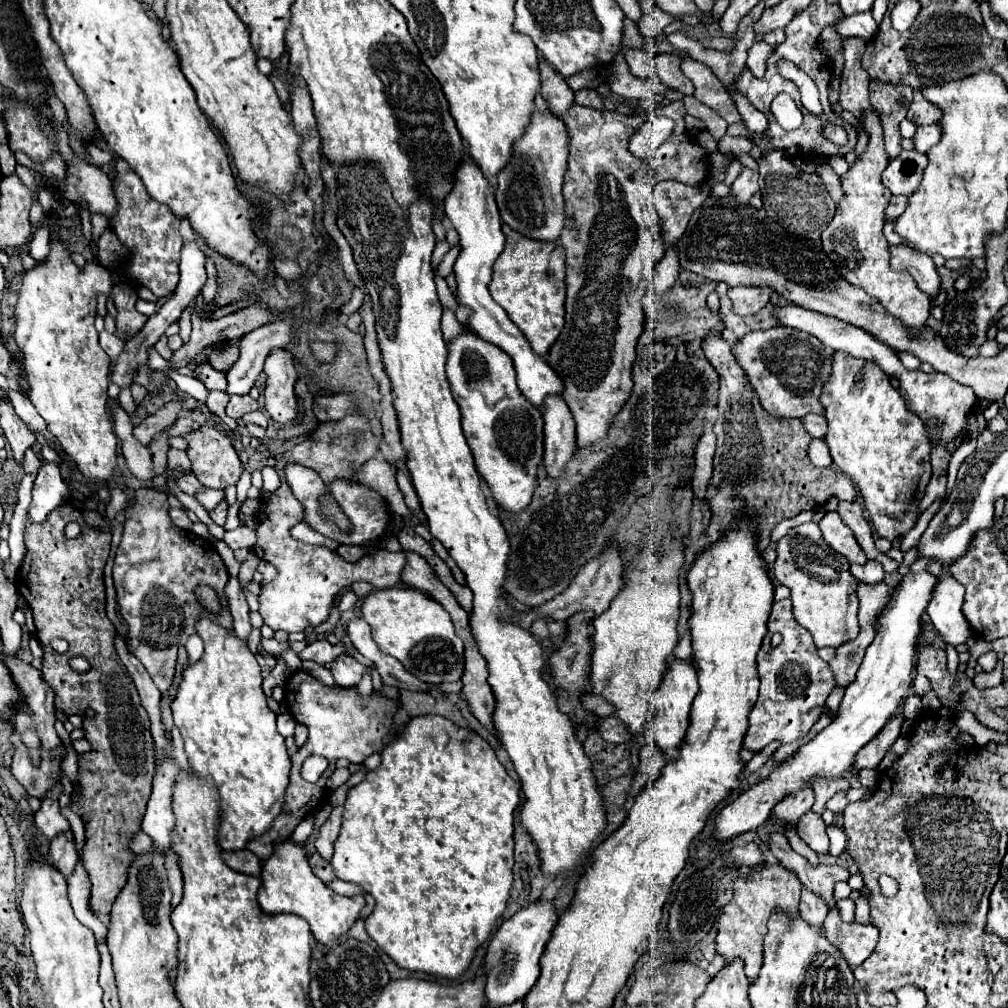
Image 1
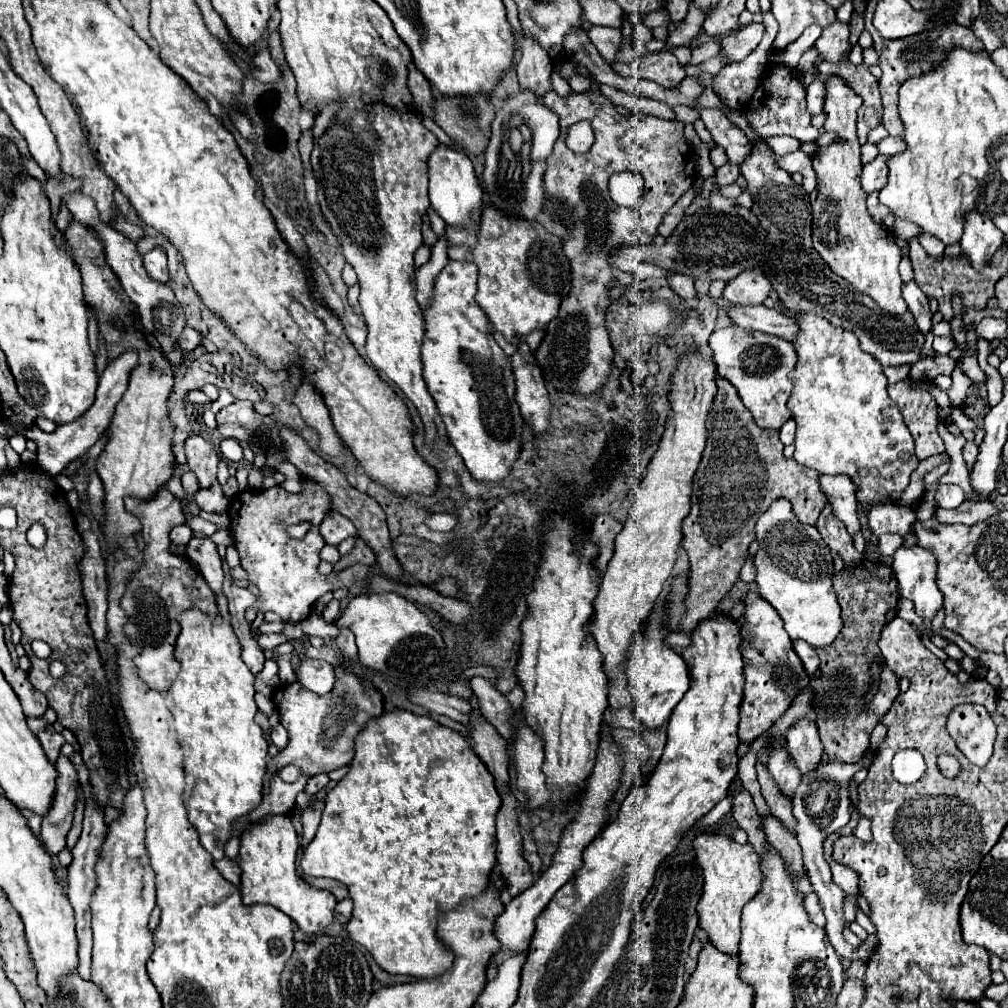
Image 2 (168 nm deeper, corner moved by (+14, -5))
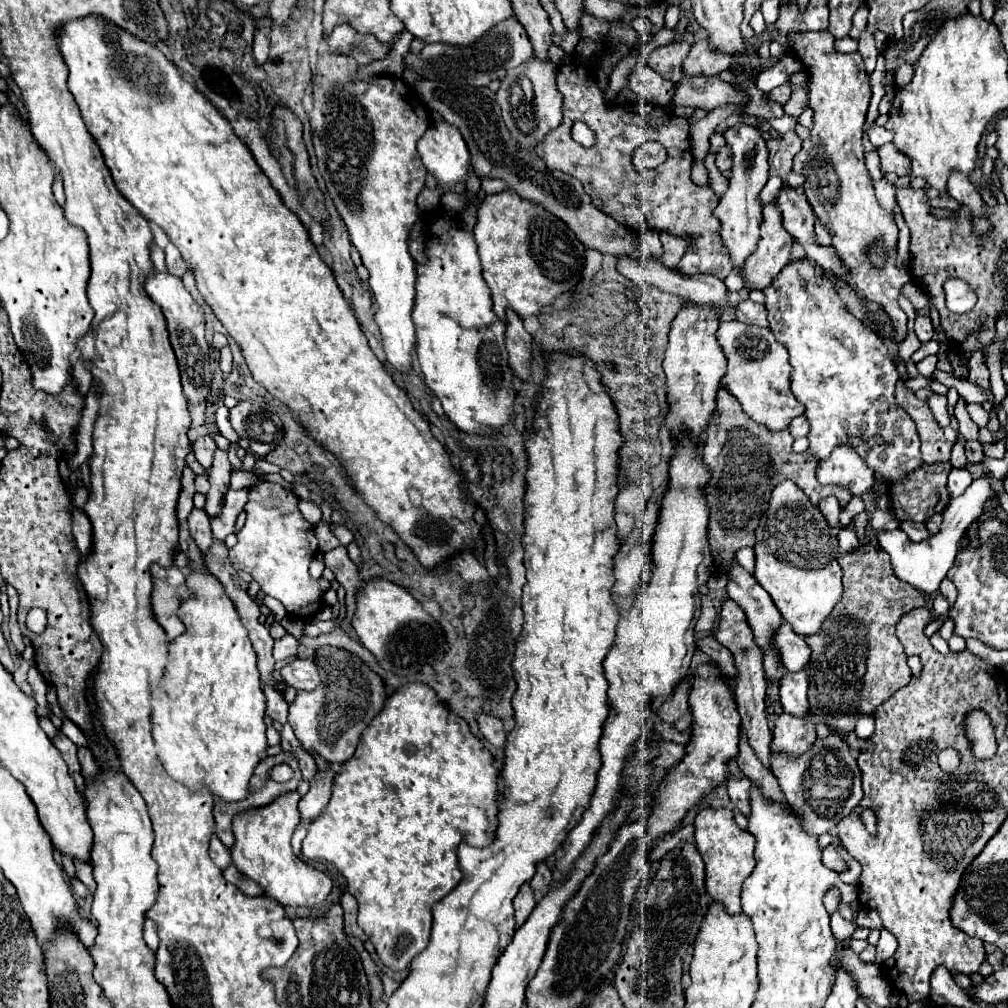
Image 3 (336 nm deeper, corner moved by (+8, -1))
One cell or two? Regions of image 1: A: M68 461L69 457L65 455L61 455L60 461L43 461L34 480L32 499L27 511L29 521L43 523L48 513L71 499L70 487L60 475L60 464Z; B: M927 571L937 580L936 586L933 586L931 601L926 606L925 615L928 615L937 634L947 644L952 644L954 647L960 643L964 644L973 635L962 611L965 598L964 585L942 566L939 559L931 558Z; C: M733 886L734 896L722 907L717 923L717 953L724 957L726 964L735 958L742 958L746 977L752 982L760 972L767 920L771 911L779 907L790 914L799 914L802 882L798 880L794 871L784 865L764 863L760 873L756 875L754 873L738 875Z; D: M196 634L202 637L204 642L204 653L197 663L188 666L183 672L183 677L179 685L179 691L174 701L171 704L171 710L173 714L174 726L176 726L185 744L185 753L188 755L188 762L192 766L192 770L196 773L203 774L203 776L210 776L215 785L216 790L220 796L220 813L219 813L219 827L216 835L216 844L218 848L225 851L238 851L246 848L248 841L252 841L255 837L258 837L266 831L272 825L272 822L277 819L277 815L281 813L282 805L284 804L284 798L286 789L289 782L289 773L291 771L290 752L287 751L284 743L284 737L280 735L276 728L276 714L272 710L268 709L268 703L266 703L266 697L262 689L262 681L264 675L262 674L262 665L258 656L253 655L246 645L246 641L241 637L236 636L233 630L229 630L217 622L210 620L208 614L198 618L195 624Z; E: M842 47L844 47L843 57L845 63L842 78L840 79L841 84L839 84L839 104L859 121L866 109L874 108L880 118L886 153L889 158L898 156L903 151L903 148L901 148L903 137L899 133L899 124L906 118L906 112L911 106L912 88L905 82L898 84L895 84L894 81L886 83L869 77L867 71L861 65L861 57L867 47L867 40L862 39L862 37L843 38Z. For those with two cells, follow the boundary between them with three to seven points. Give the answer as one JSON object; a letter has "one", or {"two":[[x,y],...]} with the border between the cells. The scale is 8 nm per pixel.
{"A":"one","B":"one","C":"one","D":"one","E":{"two":[[870,77],[868,79],[868,100],[871,107]]}}

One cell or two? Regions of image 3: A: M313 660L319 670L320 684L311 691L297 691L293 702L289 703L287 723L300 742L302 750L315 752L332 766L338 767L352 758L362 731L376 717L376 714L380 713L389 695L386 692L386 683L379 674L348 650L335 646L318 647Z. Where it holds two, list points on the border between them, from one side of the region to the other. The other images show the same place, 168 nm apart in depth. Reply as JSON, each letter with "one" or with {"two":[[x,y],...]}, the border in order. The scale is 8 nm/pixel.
{"A":"one"}

